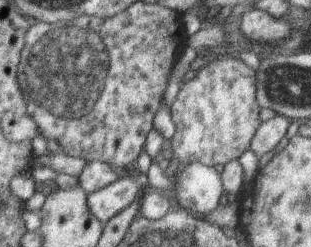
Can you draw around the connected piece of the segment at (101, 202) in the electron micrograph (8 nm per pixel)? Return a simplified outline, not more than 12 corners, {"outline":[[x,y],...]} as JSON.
{"outline":[[148,175],[117,179],[87,197],[103,225],[149,189]]}

